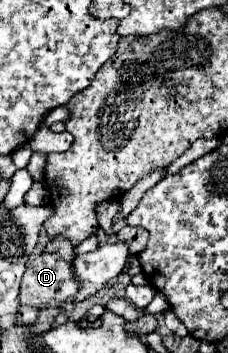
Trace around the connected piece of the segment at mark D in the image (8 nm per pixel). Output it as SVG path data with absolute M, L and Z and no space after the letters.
M44 252L36 258L32 258L26 266L22 284L20 284L20 304L22 306L32 306L38 310L38 318L36 322L30 326L30 332L48 332L56 320L58 314L64 312L64 304L72 302L72 298L76 296L76 292L80 290L78 286L78 278L74 276L72 270L72 262L66 262L64 258L60 258L56 252Z

